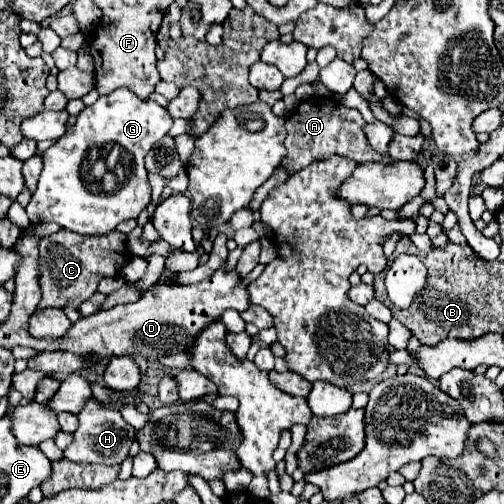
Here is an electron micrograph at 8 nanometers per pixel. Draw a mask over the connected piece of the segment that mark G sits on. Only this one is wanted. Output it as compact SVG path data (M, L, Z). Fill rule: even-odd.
M120 87L110 95L98 97L98 101L90 107L84 107L76 117L76 123L68 129L60 141L48 147L42 153L44 169L38 181L36 195L32 195L26 213L32 223L38 221L54 221L64 229L70 229L82 237L106 235L118 227L118 223L138 217L138 213L150 203L150 183L148 171L144 167L146 153L158 143L172 127L174 119L168 109L150 101L132 95L128 89Z

